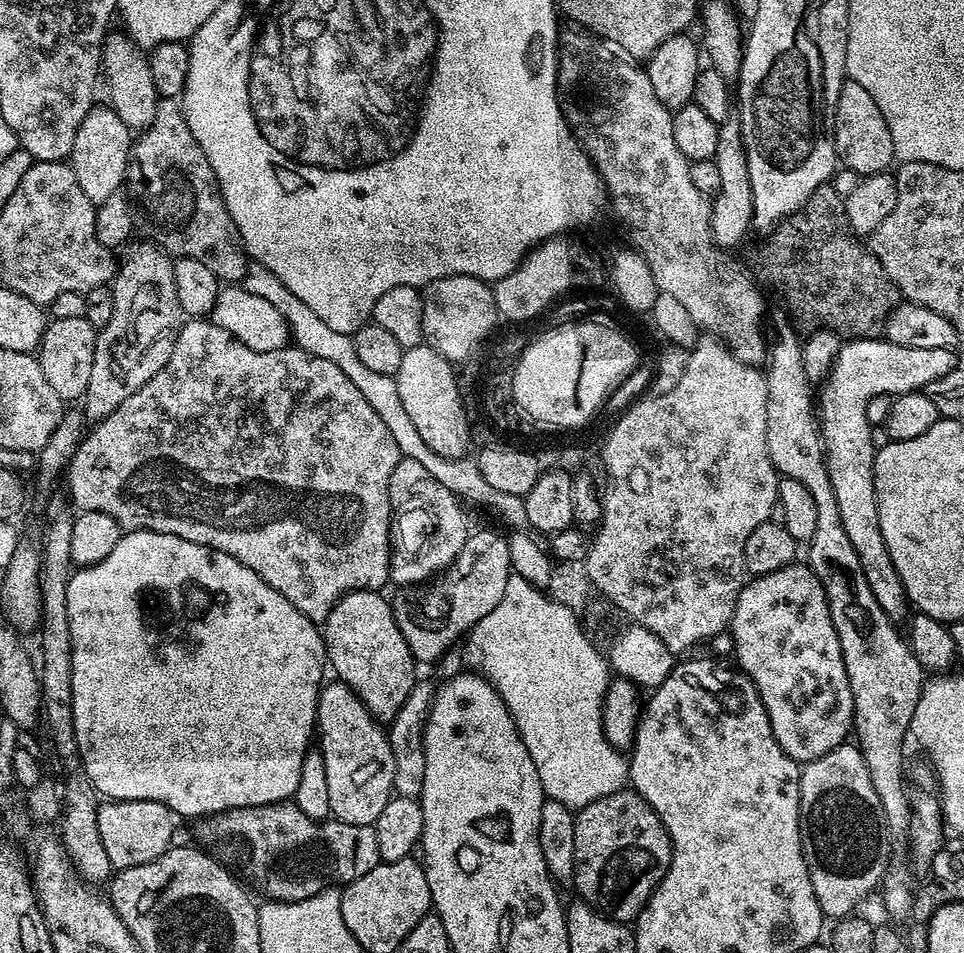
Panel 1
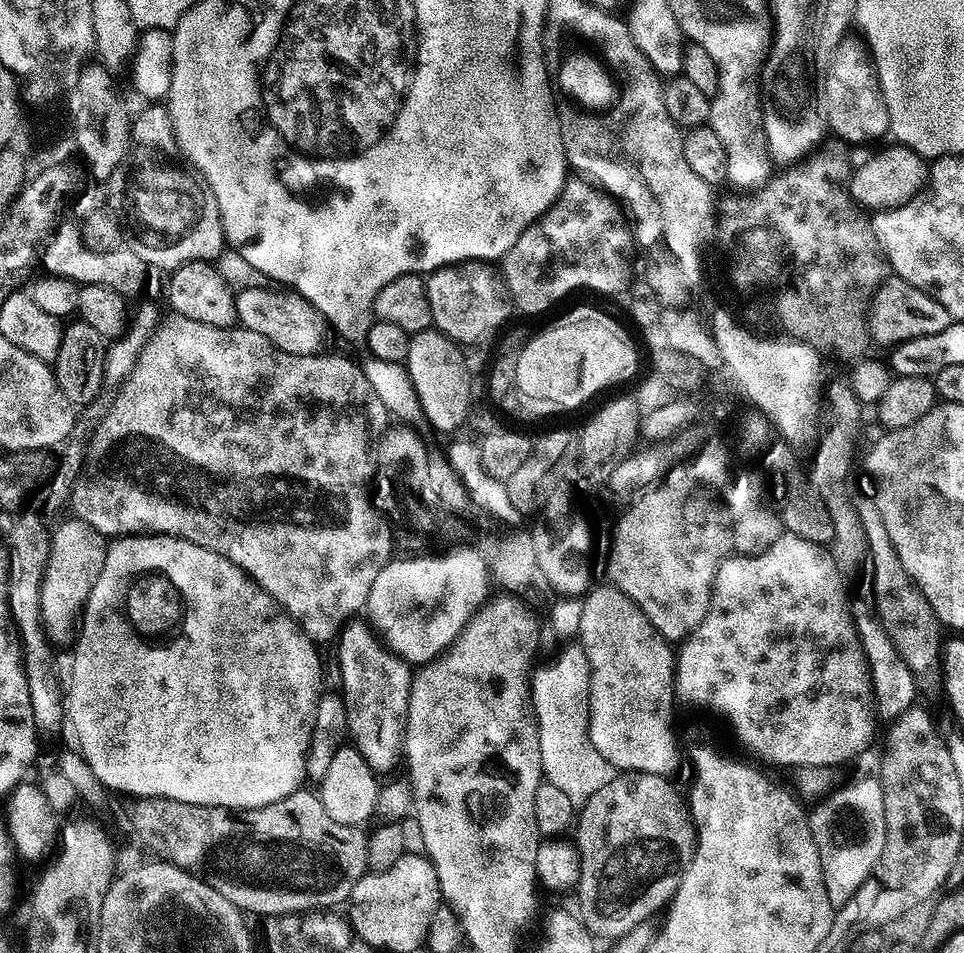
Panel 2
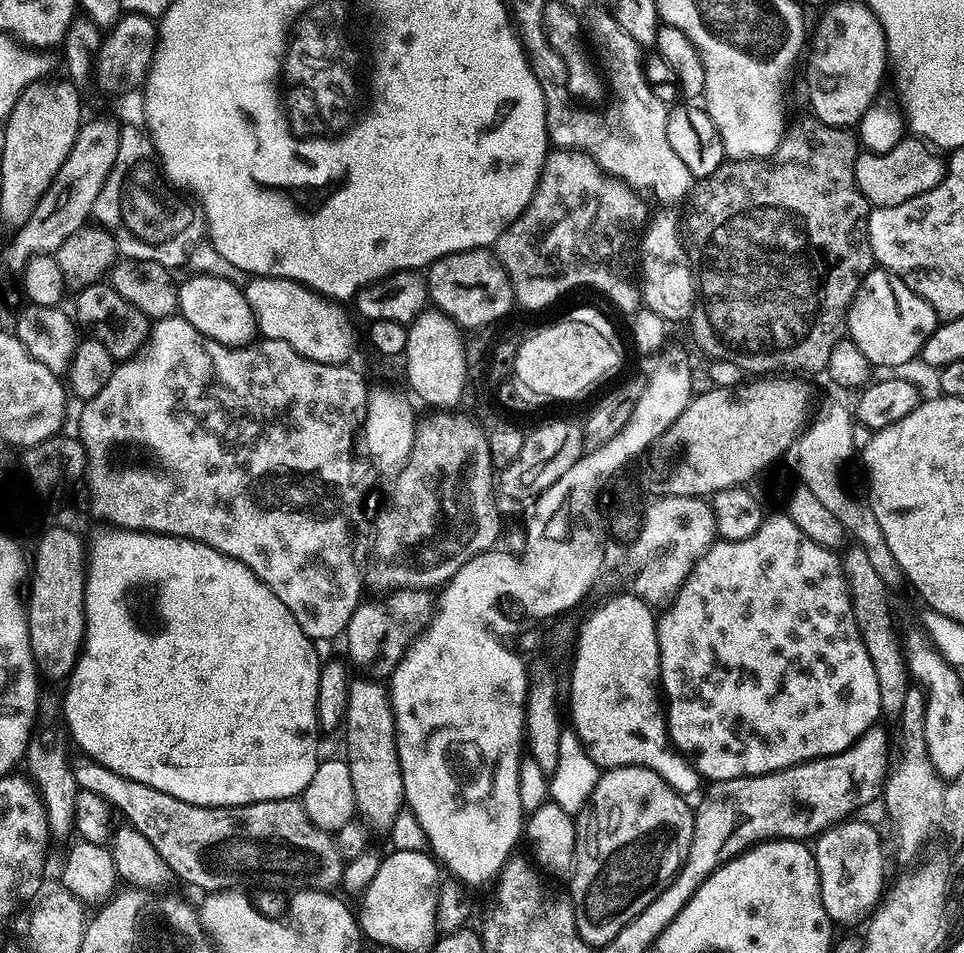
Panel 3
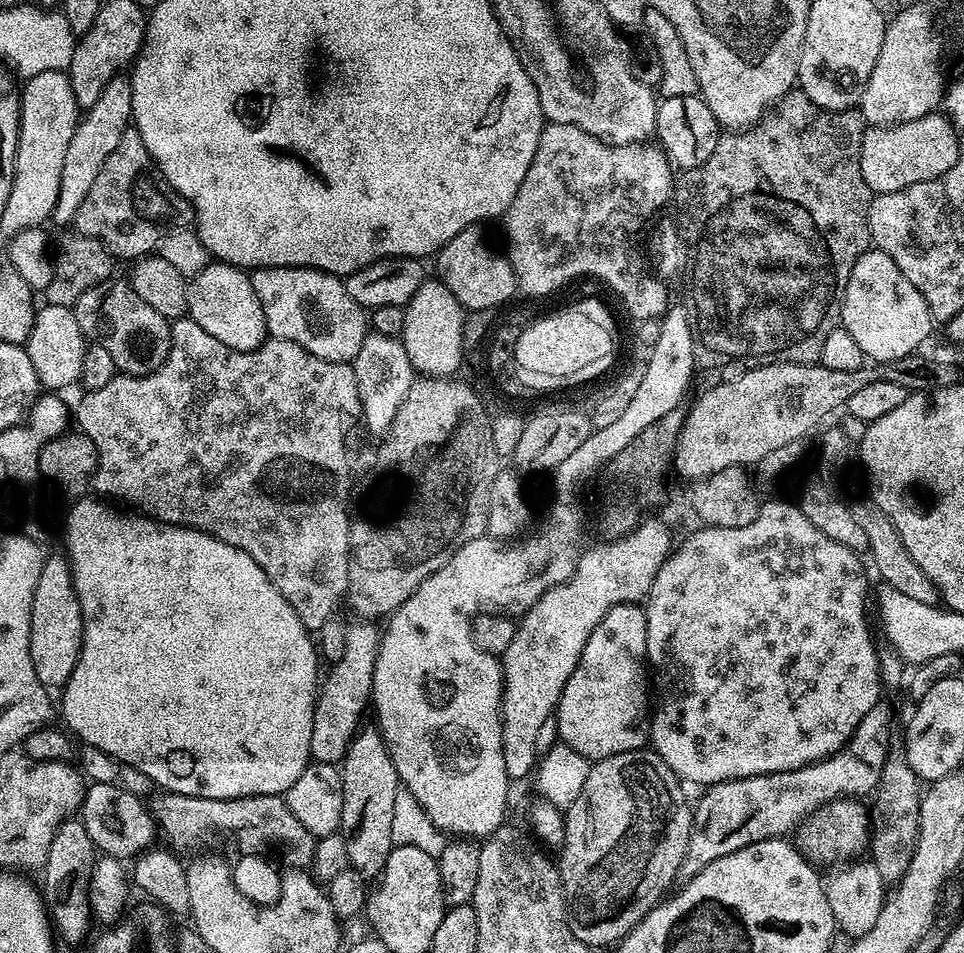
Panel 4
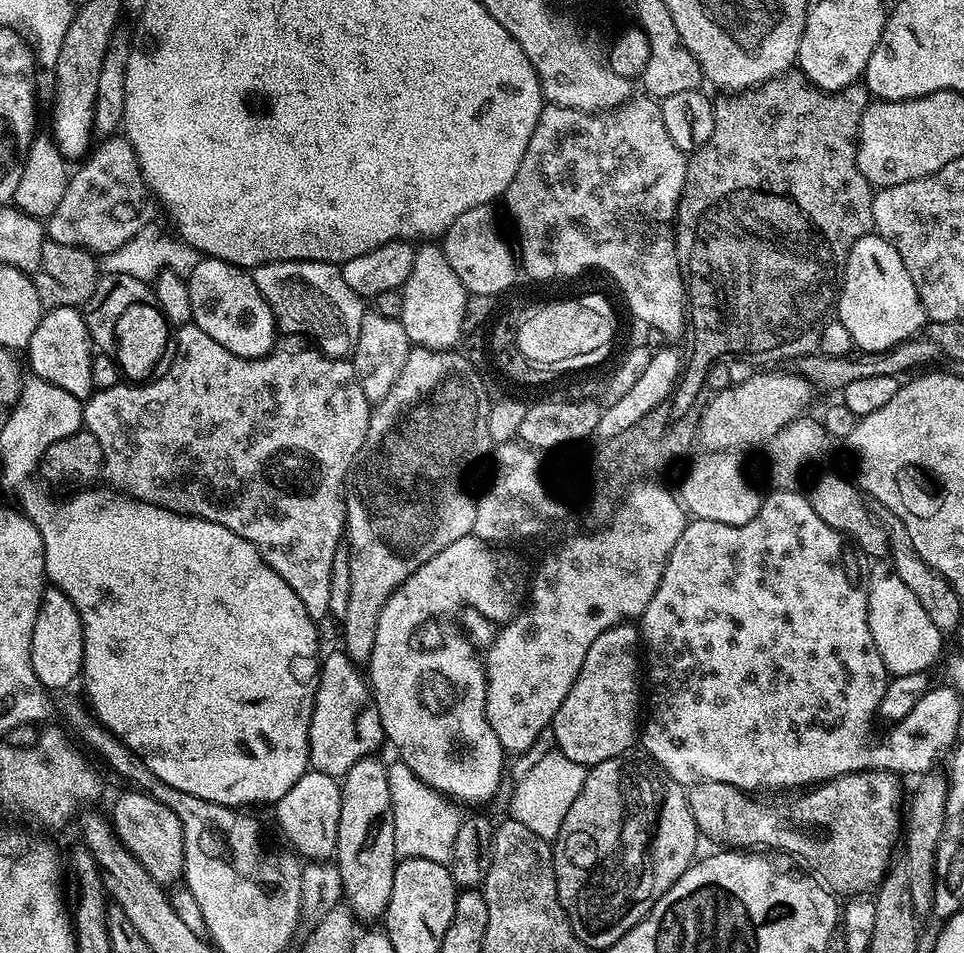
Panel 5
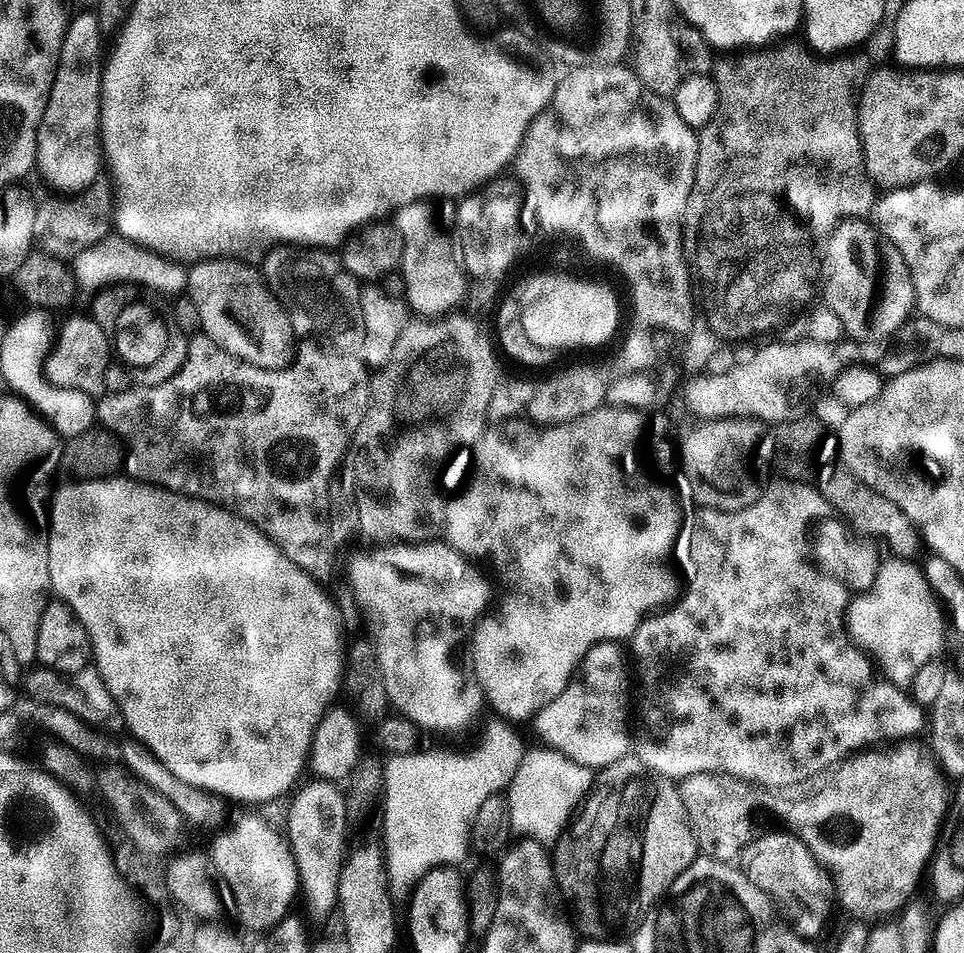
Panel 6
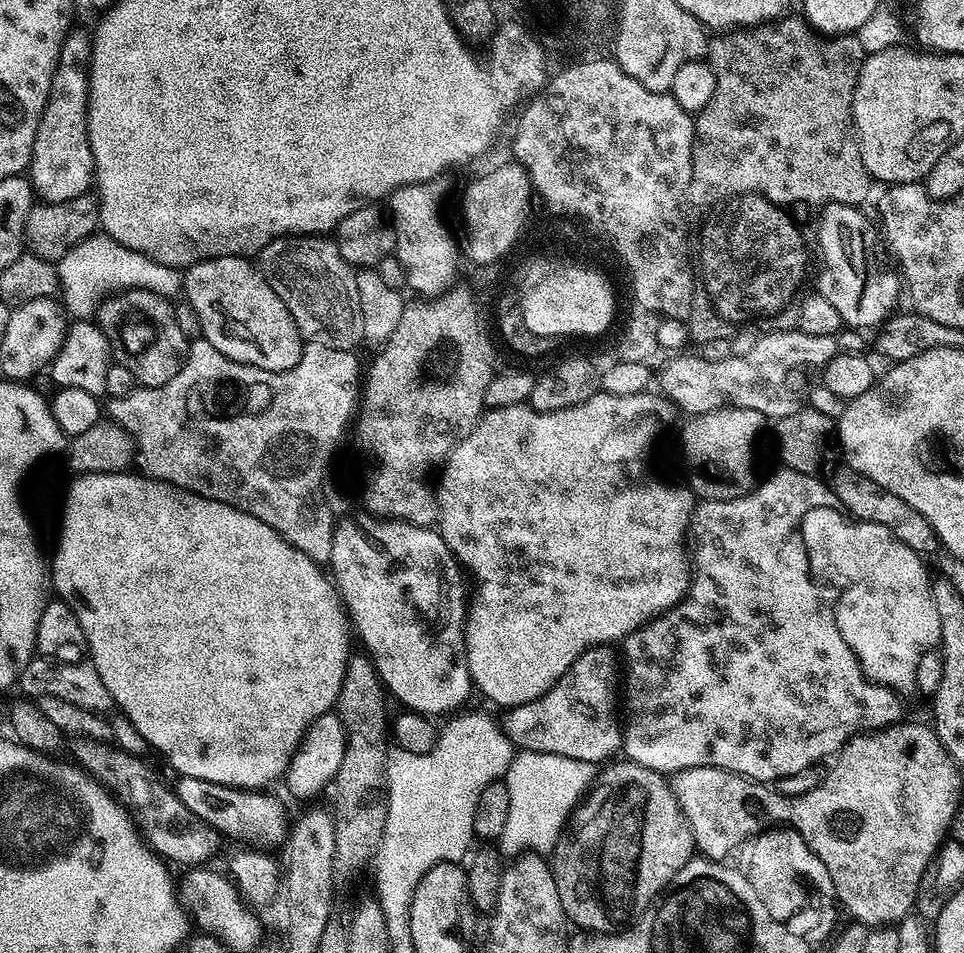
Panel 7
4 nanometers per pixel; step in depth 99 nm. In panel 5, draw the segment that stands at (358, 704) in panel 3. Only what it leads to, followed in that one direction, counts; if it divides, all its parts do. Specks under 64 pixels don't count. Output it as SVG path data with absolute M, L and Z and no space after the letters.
M376 758L358 761L354 766L350 766L350 770L342 778L334 863L341 874L342 900L346 907L352 911L357 921L379 921L388 909L390 890L394 890L394 870L398 863L398 857L394 846L394 810L390 802L388 768L380 765Z

